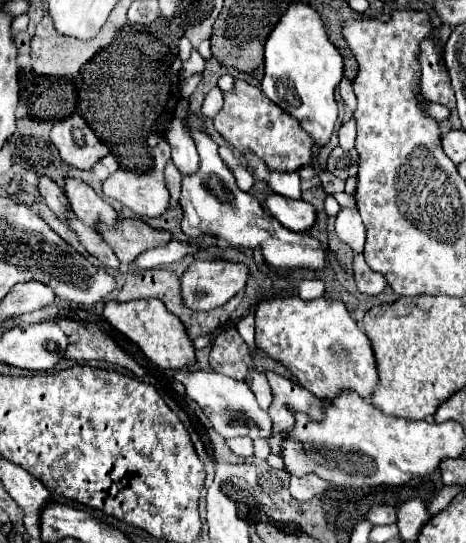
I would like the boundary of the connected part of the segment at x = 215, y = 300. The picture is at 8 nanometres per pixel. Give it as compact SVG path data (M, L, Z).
M213 259L213 261L193 261L187 271L181 275L181 299L183 305L193 311L211 311L215 307L225 305L237 291L241 291L247 283L249 269L241 263Z

